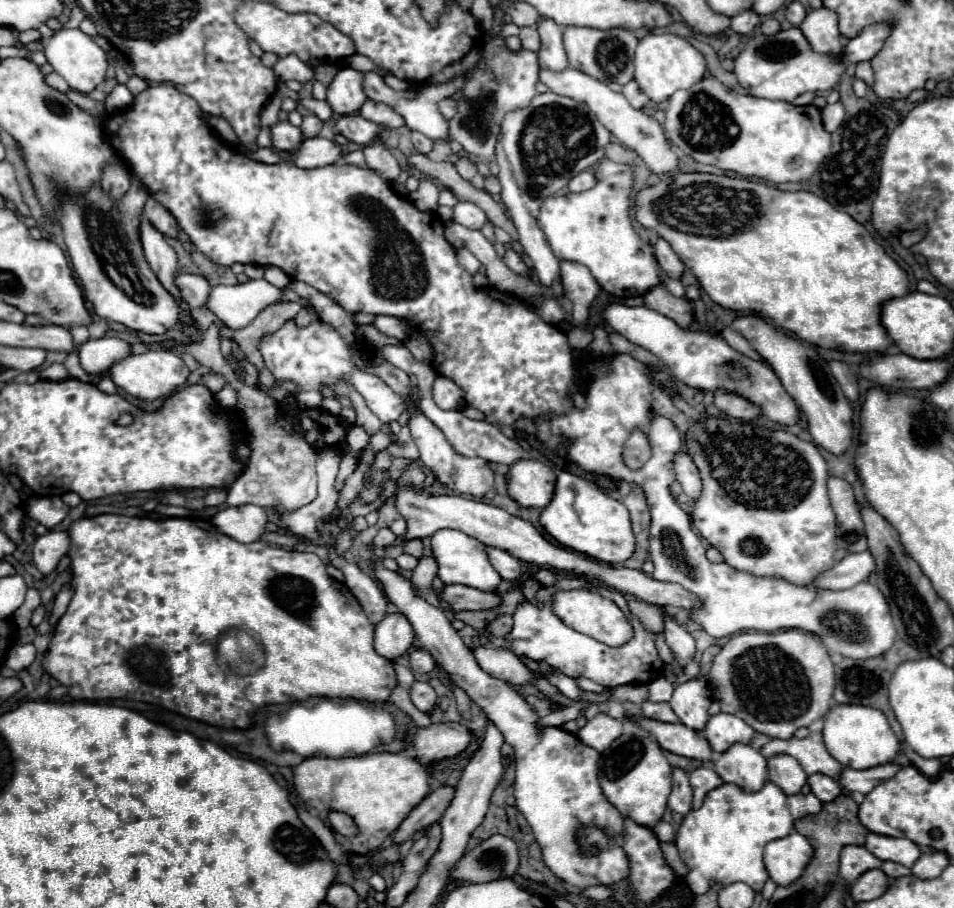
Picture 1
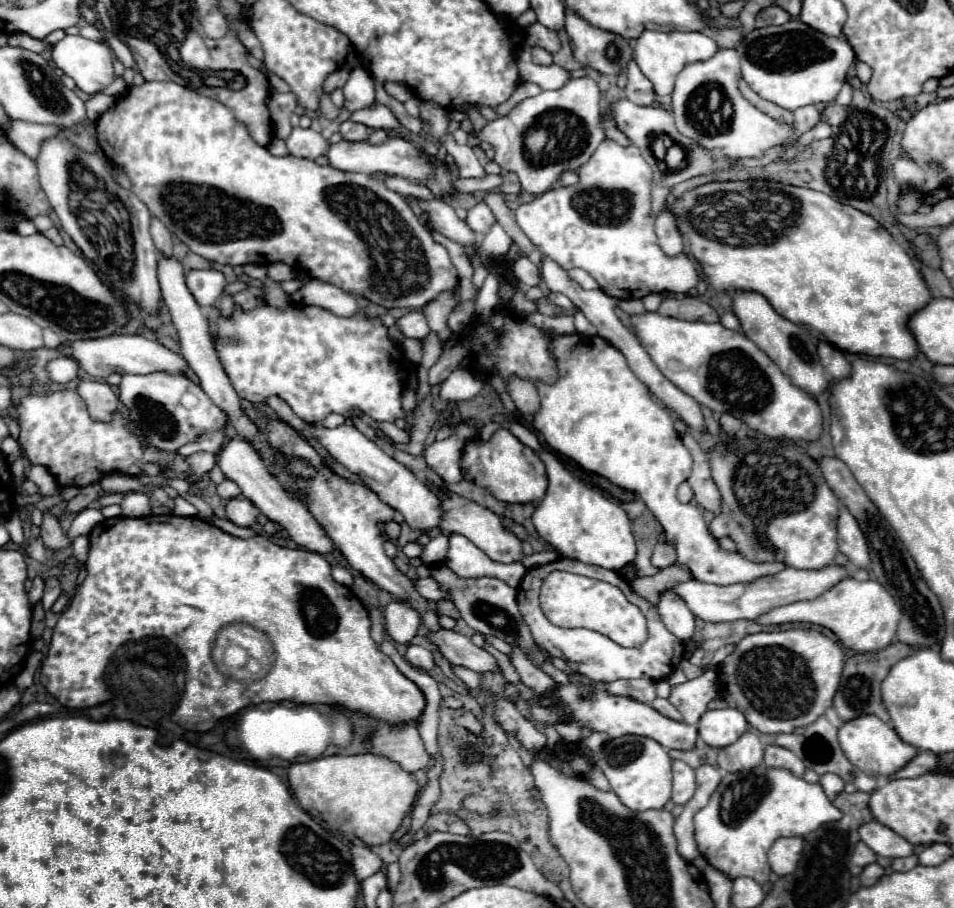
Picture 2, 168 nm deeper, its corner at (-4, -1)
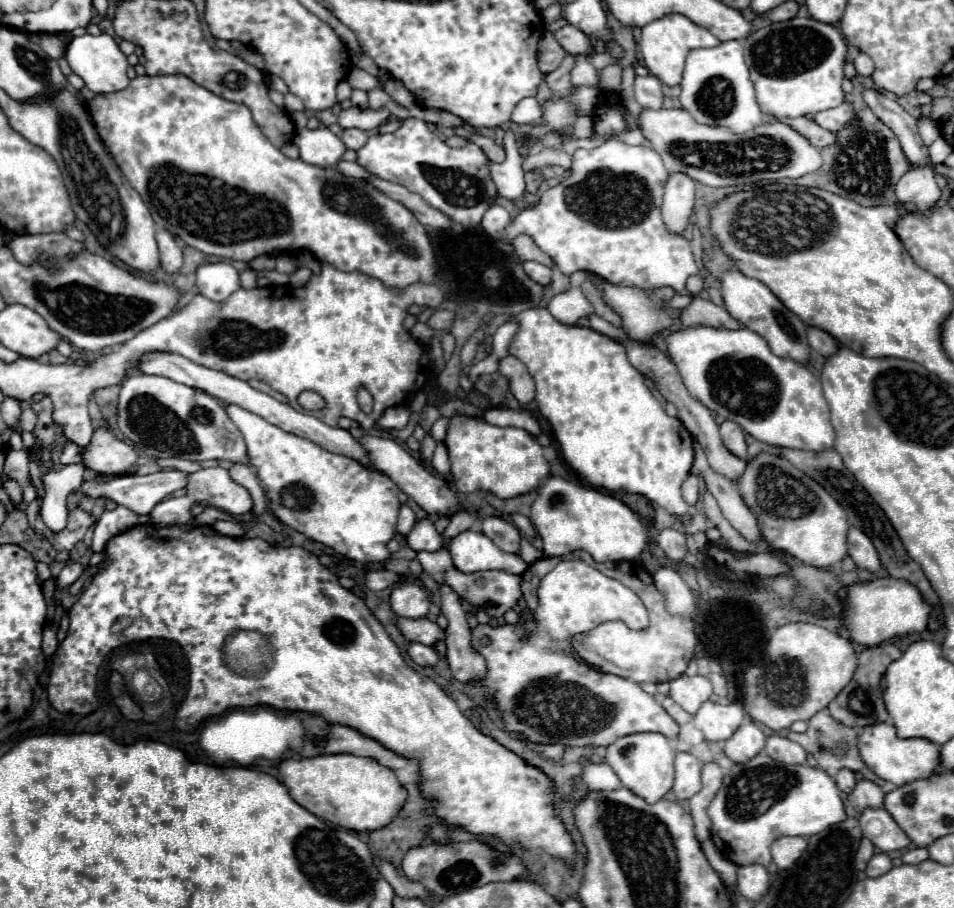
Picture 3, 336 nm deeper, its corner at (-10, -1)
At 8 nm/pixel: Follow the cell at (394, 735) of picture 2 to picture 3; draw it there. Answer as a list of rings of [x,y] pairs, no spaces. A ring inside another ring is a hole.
[[[332,724],[332,732],[326,738],[324,750],[328,754],[346,752],[346,754],[356,754],[356,756],[368,756],[368,758],[374,758],[382,766],[388,766],[392,770],[410,766],[410,760],[408,758],[404,758],[404,756],[388,750],[378,740],[368,738],[368,736],[360,734],[358,730],[348,728],[348,726],[342,726],[342,724]]]

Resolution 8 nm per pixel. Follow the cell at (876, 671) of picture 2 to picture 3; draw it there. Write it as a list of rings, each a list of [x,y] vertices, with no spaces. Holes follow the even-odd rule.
[[[884,644],[884,646],[878,646],[878,648],[866,648],[858,656],[858,668],[856,668],[850,684],[828,704],[828,712],[832,714],[832,718],[842,722],[844,726],[860,726],[860,728],[876,724],[876,722],[886,722],[888,720],[888,710],[884,706],[884,700],[882,700],[880,680],[882,680],[886,668],[894,660],[898,660],[900,656],[902,654],[894,644]]]

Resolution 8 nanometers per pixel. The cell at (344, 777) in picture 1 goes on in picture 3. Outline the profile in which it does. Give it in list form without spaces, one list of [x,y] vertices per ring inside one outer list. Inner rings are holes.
[[[320,754],[314,758],[300,758],[300,760],[290,758],[280,764],[280,774],[292,798],[300,806],[304,806],[308,812],[312,812],[322,820],[328,820],[336,826],[354,832],[366,832],[366,830],[370,832],[386,828],[408,800],[408,790],[398,782],[396,774],[390,768],[380,766],[374,758],[356,758],[354,754]]]

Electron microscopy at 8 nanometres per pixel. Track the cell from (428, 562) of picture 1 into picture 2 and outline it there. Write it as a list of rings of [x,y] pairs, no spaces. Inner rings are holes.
[[[438,532],[434,534],[434,538],[426,544],[424,548],[424,554],[422,554],[422,562],[426,566],[432,566],[432,564],[438,564],[446,558],[446,552],[448,552],[448,534],[444,532]]]

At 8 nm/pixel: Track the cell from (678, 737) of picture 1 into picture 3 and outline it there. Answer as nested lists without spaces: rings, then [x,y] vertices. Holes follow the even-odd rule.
[[[564,560],[552,572],[548,572],[538,588],[538,610],[536,620],[516,626],[482,626],[478,624],[472,630],[472,646],[486,658],[488,674],[484,680],[484,690],[466,686],[464,692],[468,696],[478,694],[492,694],[498,700],[498,710],[504,720],[504,728],[508,732],[520,732],[528,742],[536,744],[570,744],[570,746],[608,746],[622,736],[636,734],[636,732],[658,732],[666,738],[676,738],[680,726],[676,720],[650,696],[646,694],[636,682],[624,680],[614,674],[598,674],[596,670],[588,668],[586,662],[576,660],[570,645],[570,636],[592,630],[602,622],[621,620],[628,626],[638,626],[638,630],[648,628],[648,610],[642,600],[626,588],[622,582],[604,576],[596,568],[588,566],[582,560]],[[532,632],[532,634],[530,634]],[[524,636],[526,642],[524,642]],[[482,638],[490,638],[490,644],[482,644]]]

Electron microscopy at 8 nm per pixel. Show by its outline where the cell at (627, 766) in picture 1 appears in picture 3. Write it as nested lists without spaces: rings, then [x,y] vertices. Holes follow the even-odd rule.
[[[630,734],[618,738],[614,744],[606,748],[604,758],[620,778],[622,786],[634,792],[638,798],[646,800],[648,804],[656,804],[672,790],[676,752],[670,746],[670,740],[662,734]]]

